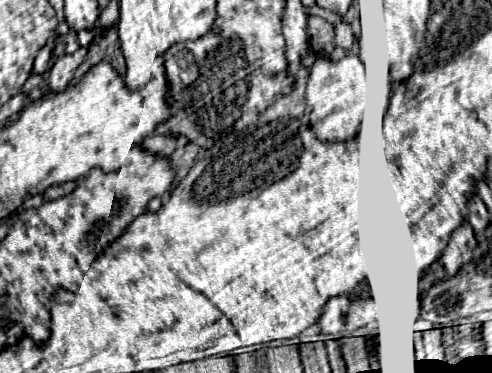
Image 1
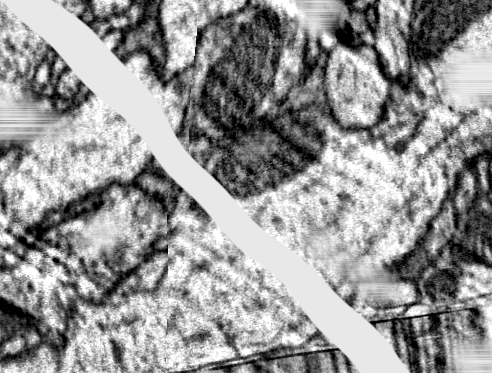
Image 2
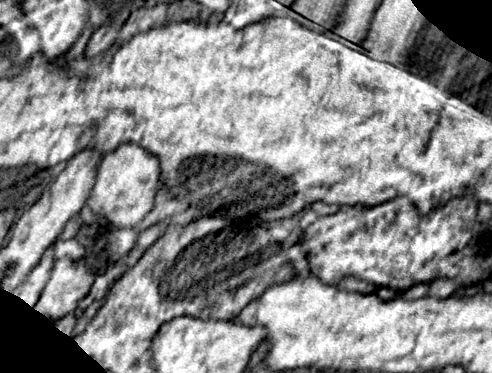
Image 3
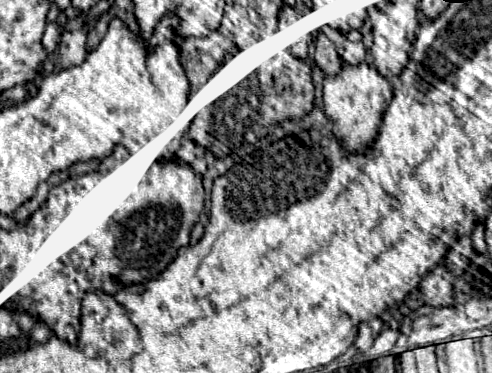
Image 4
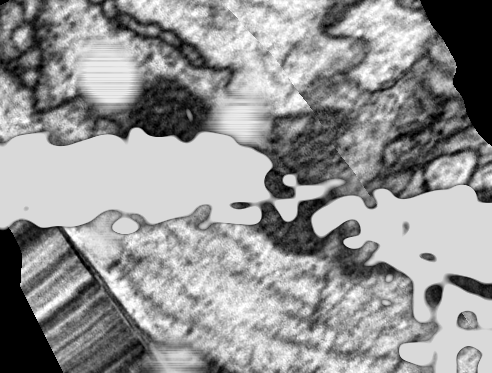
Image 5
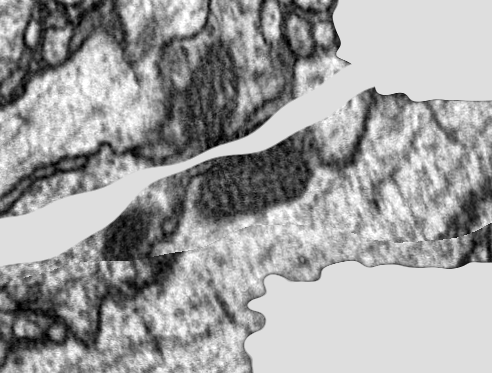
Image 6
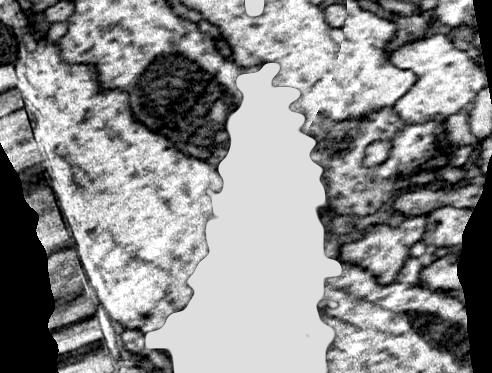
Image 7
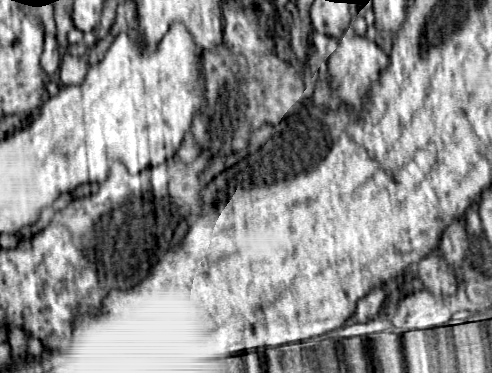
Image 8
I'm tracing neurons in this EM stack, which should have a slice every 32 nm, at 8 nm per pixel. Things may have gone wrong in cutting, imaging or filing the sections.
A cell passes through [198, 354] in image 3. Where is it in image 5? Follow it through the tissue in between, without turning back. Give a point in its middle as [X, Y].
[394, 37]

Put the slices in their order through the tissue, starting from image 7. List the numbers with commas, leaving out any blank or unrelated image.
7, 8, 5, 4, 6, 1, 2, 3

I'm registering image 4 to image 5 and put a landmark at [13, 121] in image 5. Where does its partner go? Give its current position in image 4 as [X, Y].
[74, 369]

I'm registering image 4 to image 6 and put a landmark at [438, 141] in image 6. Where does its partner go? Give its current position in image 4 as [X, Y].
[461, 144]

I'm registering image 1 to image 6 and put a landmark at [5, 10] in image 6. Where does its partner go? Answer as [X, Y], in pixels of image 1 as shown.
[21, 34]

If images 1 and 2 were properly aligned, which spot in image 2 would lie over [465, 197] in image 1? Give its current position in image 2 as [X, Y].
[460, 178]

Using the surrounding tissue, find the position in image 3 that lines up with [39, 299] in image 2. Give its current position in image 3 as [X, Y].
[454, 237]

